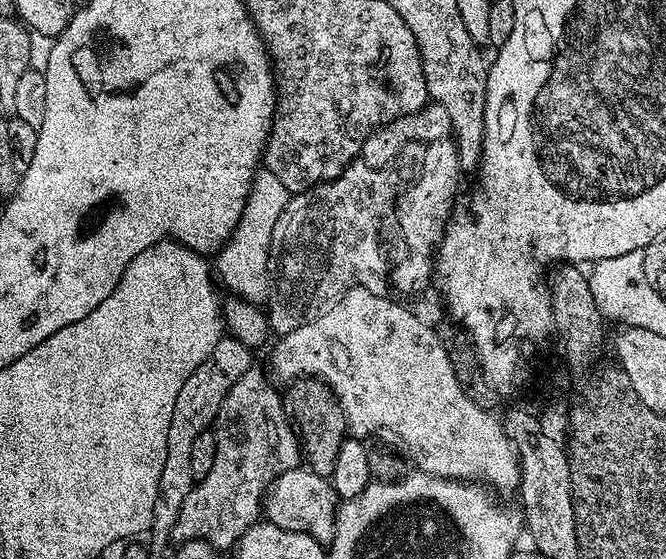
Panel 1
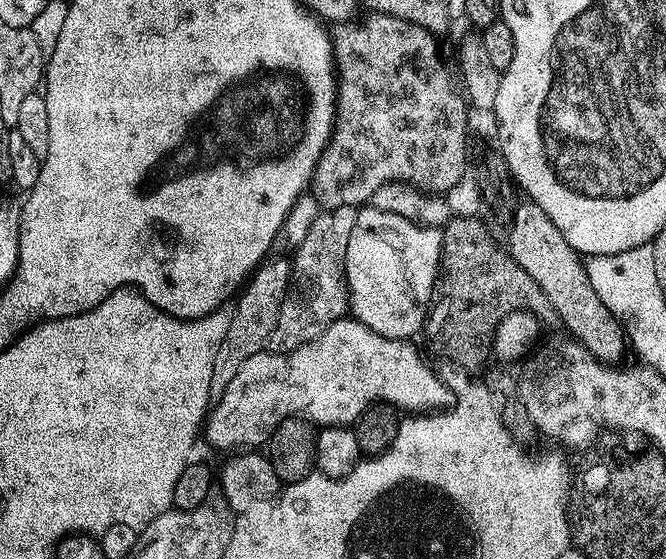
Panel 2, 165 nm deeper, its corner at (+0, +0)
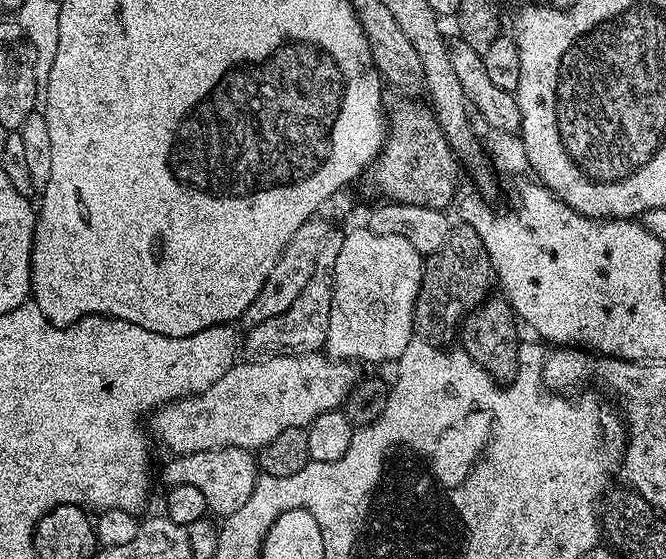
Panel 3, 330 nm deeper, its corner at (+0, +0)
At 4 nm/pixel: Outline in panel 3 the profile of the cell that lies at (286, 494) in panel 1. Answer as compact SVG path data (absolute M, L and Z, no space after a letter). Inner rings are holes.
M219 448L202 450L189 456L173 455L164 464L164 480L168 488L174 486L198 486L206 498L206 506L213 517L226 518L246 503L246 498L254 494L258 475L258 460L246 448Z

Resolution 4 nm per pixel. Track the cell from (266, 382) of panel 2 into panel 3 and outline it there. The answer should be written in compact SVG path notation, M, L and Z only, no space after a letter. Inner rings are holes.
M327 354L311 356L268 356L256 358L252 364L237 362L231 370L222 374L210 390L199 392L196 396L187 396L185 400L174 400L170 404L157 408L154 413L156 422L152 428L156 436L169 448L169 453L177 456L189 456L202 450L219 448L246 448L259 450L266 442L274 442L278 434L287 428L307 429L310 421L318 414L335 412L344 403L358 379L357 365L347 360L334 360Z

